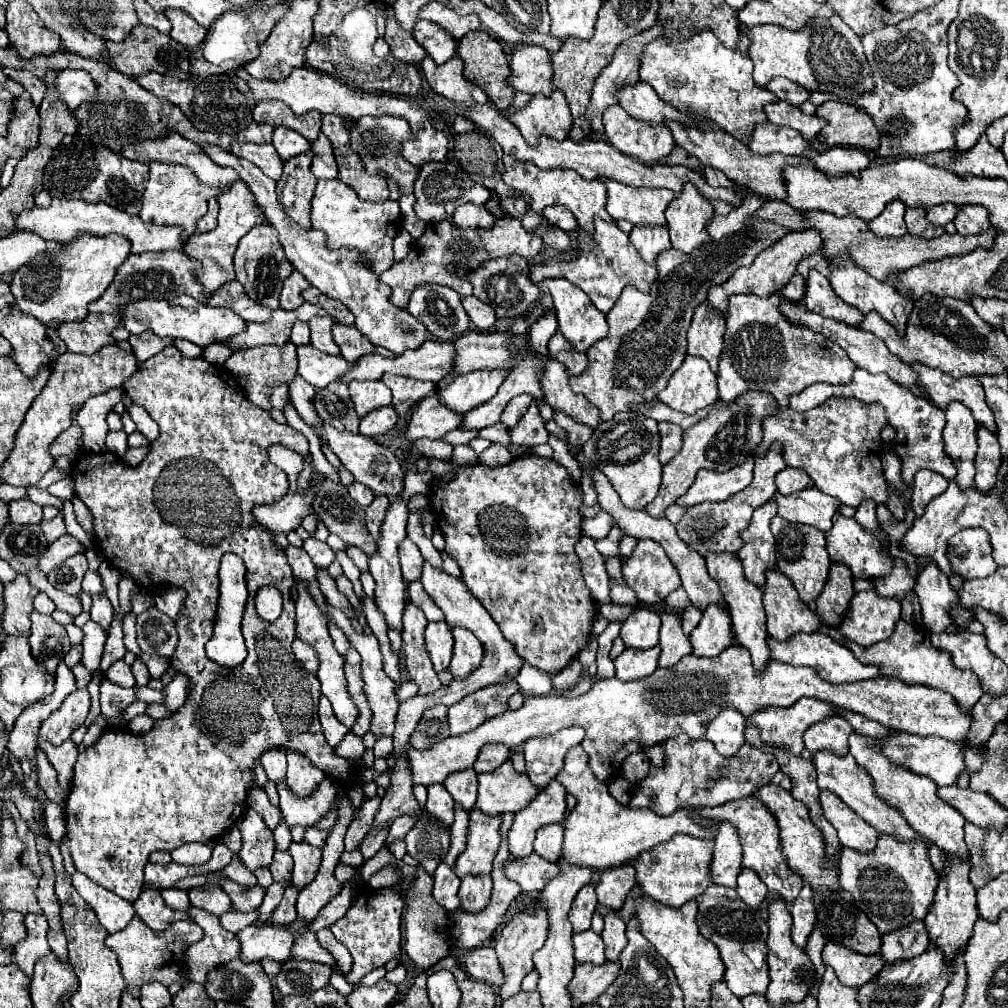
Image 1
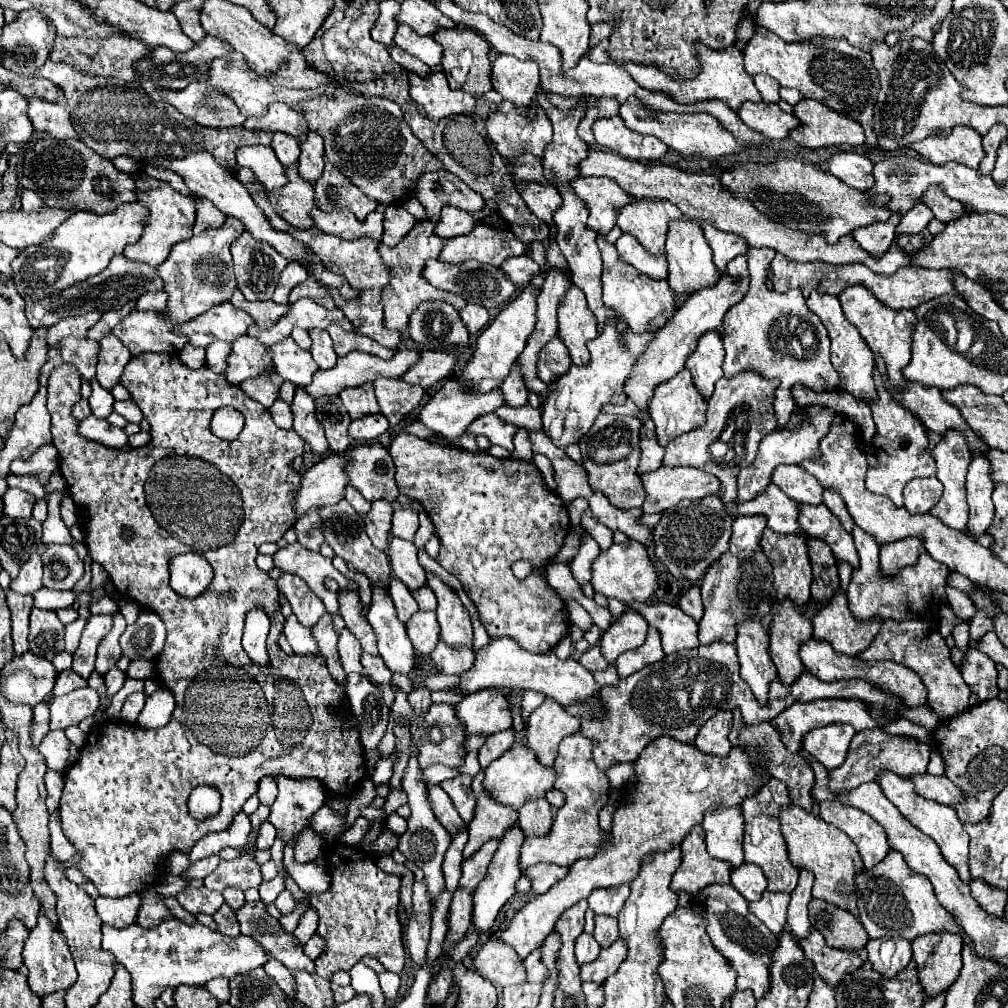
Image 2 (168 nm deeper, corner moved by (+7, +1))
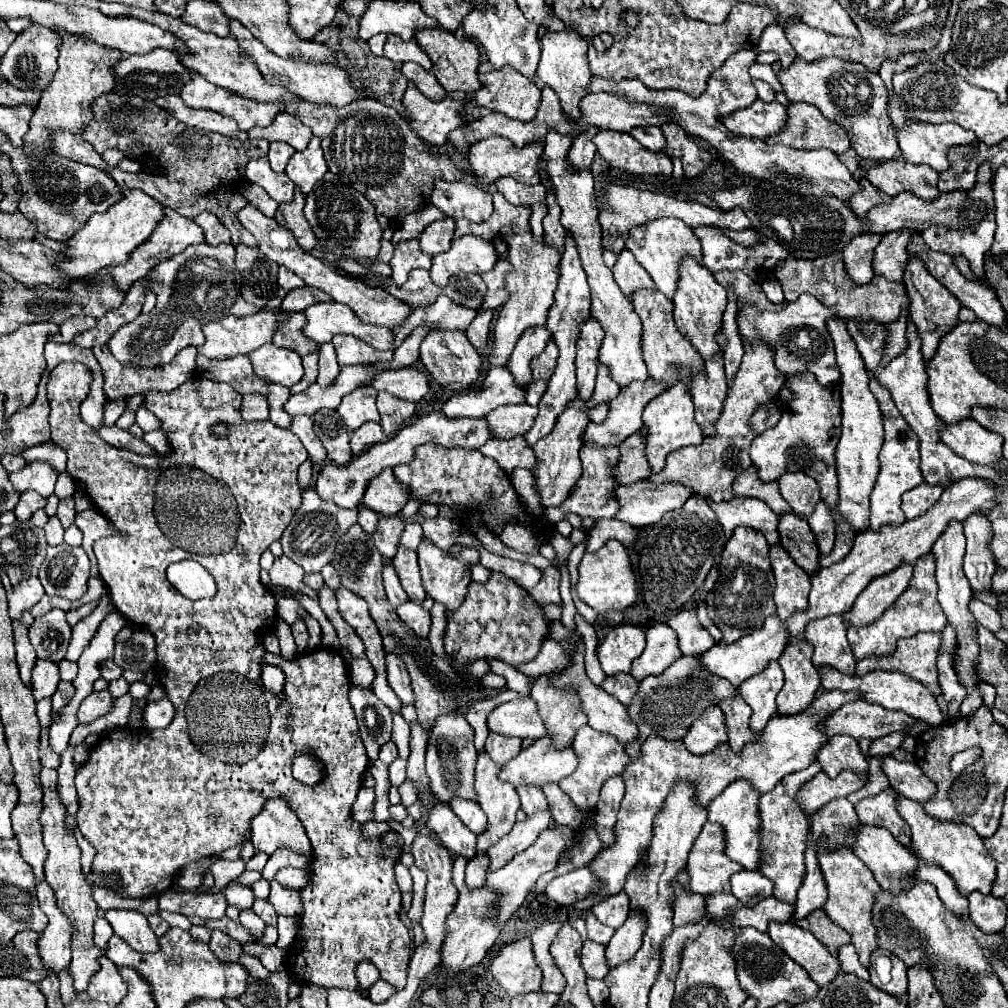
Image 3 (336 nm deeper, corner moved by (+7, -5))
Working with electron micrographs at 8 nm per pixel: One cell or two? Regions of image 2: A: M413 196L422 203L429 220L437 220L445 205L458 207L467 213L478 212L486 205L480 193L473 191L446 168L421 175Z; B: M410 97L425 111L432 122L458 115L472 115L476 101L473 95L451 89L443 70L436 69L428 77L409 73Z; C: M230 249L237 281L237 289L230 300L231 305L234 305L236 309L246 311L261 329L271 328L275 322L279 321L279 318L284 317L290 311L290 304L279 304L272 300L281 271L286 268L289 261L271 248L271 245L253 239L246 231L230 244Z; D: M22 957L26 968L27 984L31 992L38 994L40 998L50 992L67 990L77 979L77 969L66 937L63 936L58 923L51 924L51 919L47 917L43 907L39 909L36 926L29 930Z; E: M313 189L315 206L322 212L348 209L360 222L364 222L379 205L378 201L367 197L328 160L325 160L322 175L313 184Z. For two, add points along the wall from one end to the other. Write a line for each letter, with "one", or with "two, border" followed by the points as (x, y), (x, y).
A: one
B: one
C: two, border (237, 288), (248, 300), (271, 300)
D: one
E: one

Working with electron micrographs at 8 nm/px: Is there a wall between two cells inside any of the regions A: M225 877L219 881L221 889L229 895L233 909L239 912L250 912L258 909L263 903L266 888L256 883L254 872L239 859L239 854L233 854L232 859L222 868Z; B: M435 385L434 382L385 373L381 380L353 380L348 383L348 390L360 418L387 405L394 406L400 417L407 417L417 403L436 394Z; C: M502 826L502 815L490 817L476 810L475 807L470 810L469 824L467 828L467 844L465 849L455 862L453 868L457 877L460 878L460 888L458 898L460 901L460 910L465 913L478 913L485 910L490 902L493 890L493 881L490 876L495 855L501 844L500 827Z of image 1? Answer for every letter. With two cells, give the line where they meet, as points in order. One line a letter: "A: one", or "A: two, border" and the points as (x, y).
A: two, border (225, 877), (230, 877), (245, 886), (256, 883)
B: two, border (381, 380), (391, 393), (392, 404)
C: two, border (489, 875), (467, 874), (460, 878)

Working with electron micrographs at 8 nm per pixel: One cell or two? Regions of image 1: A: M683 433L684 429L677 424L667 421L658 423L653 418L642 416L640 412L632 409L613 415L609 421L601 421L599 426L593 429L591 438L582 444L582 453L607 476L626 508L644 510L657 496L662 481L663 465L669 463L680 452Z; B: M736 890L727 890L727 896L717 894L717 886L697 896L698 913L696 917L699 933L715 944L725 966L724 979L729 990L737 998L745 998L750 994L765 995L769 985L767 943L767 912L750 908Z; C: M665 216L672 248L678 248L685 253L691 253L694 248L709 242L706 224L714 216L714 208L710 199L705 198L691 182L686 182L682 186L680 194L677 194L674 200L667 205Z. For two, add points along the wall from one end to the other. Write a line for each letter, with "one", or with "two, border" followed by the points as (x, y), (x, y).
A: two, border (658, 423), (657, 429), (660, 437), (658, 459), (662, 465)
B: one
C: one

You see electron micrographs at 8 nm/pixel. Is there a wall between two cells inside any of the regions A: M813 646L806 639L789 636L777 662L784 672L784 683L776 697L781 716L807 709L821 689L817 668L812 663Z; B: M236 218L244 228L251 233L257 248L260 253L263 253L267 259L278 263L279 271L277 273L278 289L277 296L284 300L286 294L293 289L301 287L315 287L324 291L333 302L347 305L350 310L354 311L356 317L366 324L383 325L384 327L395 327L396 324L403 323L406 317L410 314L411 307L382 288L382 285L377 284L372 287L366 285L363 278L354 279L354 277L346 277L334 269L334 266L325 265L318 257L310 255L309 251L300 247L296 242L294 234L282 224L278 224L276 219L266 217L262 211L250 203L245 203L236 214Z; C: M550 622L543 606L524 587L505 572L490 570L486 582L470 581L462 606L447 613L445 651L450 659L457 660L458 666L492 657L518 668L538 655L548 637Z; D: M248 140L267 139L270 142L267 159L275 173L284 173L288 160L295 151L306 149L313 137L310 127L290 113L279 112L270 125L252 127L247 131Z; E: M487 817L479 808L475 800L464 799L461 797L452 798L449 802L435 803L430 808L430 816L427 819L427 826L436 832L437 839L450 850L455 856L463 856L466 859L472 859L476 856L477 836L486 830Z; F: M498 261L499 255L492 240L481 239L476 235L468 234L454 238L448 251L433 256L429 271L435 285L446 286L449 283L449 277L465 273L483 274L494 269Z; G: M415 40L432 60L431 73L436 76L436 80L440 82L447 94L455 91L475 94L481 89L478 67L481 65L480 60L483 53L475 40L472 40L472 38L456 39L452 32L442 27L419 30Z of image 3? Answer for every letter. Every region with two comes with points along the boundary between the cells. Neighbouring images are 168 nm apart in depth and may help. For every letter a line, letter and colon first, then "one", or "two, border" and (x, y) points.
A: one
B: two, border (279, 266), (283, 265), (291, 270), (306, 285)
C: one
D: two, border (270, 142), (277, 140), (286, 142), (295, 150)
E: two, border (447, 802), (453, 813), (476, 836)
F: one
G: one

